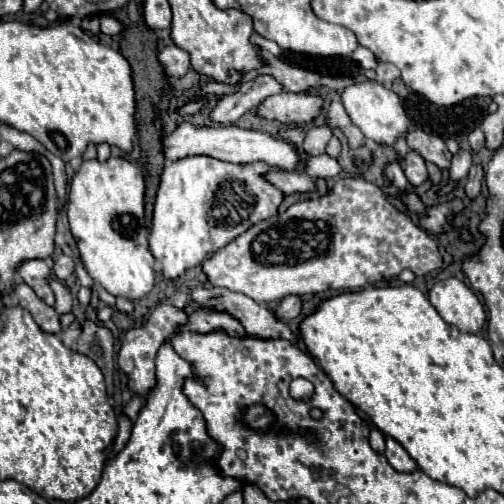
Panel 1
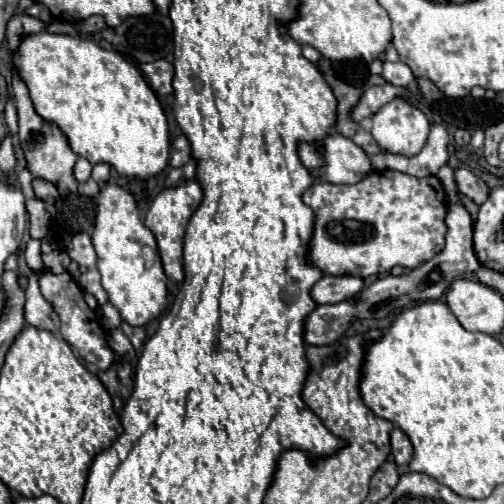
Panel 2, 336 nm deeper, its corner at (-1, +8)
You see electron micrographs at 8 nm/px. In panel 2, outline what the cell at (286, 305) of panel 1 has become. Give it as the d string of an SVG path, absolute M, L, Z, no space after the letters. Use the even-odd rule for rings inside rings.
M323 276L311 290L317 304L337 304L363 290L363 278L357 276Z

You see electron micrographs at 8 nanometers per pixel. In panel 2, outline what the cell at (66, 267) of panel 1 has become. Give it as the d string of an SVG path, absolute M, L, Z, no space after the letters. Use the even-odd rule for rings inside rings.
M85 232L73 236L71 244L67 246L67 254L69 254L71 260L79 262L85 268L95 268L95 264L97 264L97 254L95 254L95 248L93 248L91 236L85 234Z

